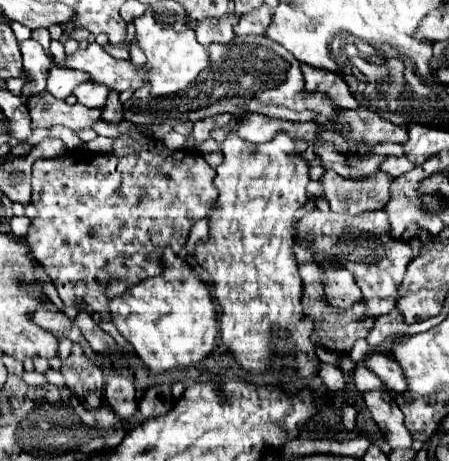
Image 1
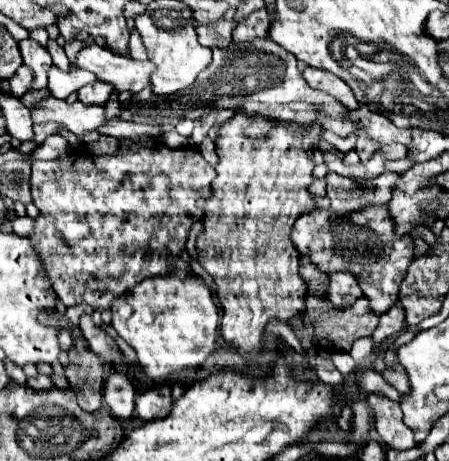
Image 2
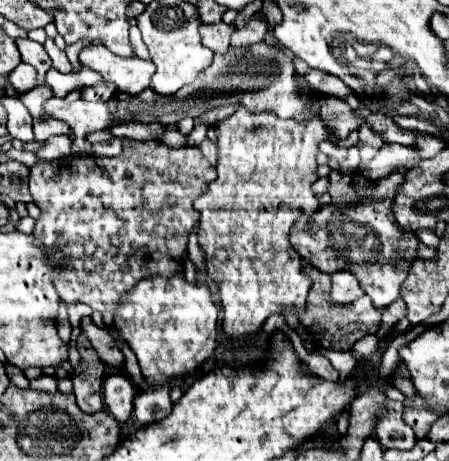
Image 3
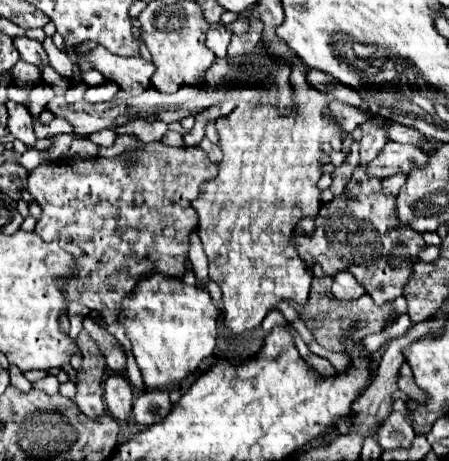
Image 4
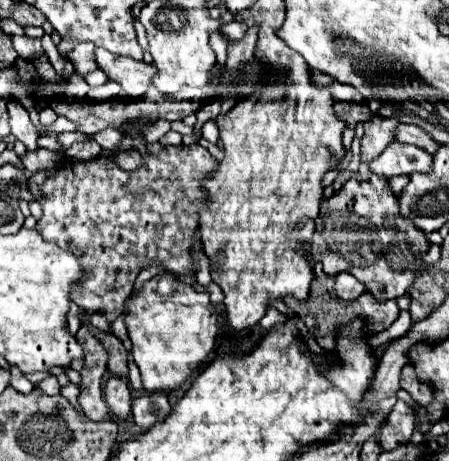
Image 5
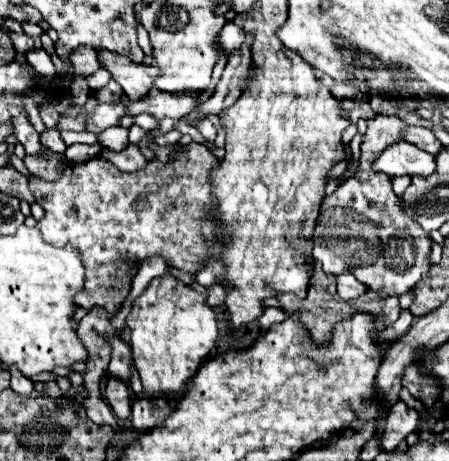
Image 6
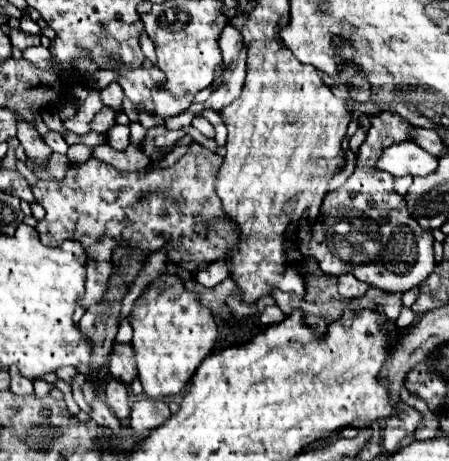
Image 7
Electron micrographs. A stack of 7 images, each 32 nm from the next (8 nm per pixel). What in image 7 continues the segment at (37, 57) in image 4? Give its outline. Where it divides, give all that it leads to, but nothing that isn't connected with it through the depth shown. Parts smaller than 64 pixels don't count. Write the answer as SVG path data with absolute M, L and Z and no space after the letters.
M12 28L12 30L8 32L8 36L10 36L12 46L16 46L16 48L20 48L20 50L24 50L24 48L28 48L28 46L34 46L34 44L40 44L40 36L26 34L24 30Z

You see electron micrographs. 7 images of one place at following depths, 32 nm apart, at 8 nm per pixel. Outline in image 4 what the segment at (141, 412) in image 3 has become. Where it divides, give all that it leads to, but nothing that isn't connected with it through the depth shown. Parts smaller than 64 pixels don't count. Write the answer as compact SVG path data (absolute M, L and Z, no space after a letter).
M160 390L160 392L144 392L134 400L132 412L134 418L140 426L148 428L154 422L164 420L164 416L168 416L170 412L170 398L168 398L168 390Z

